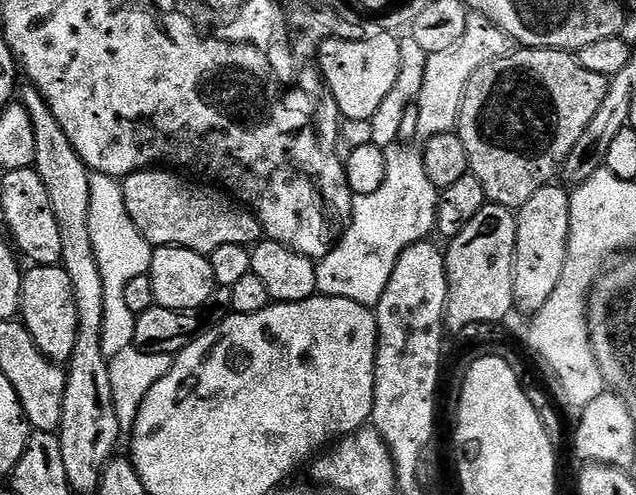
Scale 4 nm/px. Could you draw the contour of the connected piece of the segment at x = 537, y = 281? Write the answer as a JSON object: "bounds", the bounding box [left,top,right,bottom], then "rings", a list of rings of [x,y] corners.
{"bounds":[515,183,571,308],"rings":[[[547,183],[530,192],[523,208],[518,208],[517,218],[517,270],[515,285],[517,303],[520,308],[531,307],[531,303],[543,303],[547,299],[547,291],[551,291],[551,277],[559,277],[559,267],[563,267],[563,235],[567,235],[567,222],[571,212],[571,197],[568,188],[558,187],[555,183]]]}

